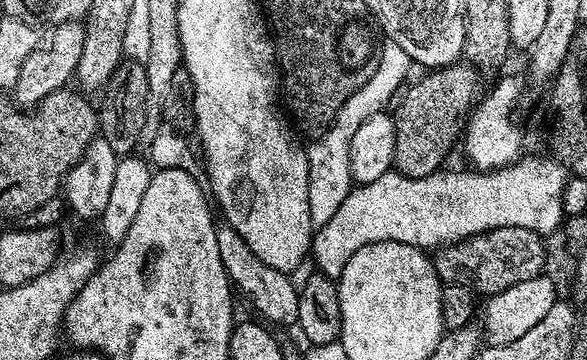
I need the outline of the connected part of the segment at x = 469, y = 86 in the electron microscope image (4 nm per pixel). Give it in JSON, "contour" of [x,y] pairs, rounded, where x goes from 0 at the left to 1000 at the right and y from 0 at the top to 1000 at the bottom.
{"contour":[[[773,175],[722,208],[726,214],[714,217],[704,239],[698,233],[688,250],[690,272],[687,258],[675,283],[676,314],[668,317],[673,342],[670,469],[700,497],[726,492],[753,467],[751,456],[763,442],[772,400],[777,392],[780,400],[823,258],[821,194],[804,175]]]}

